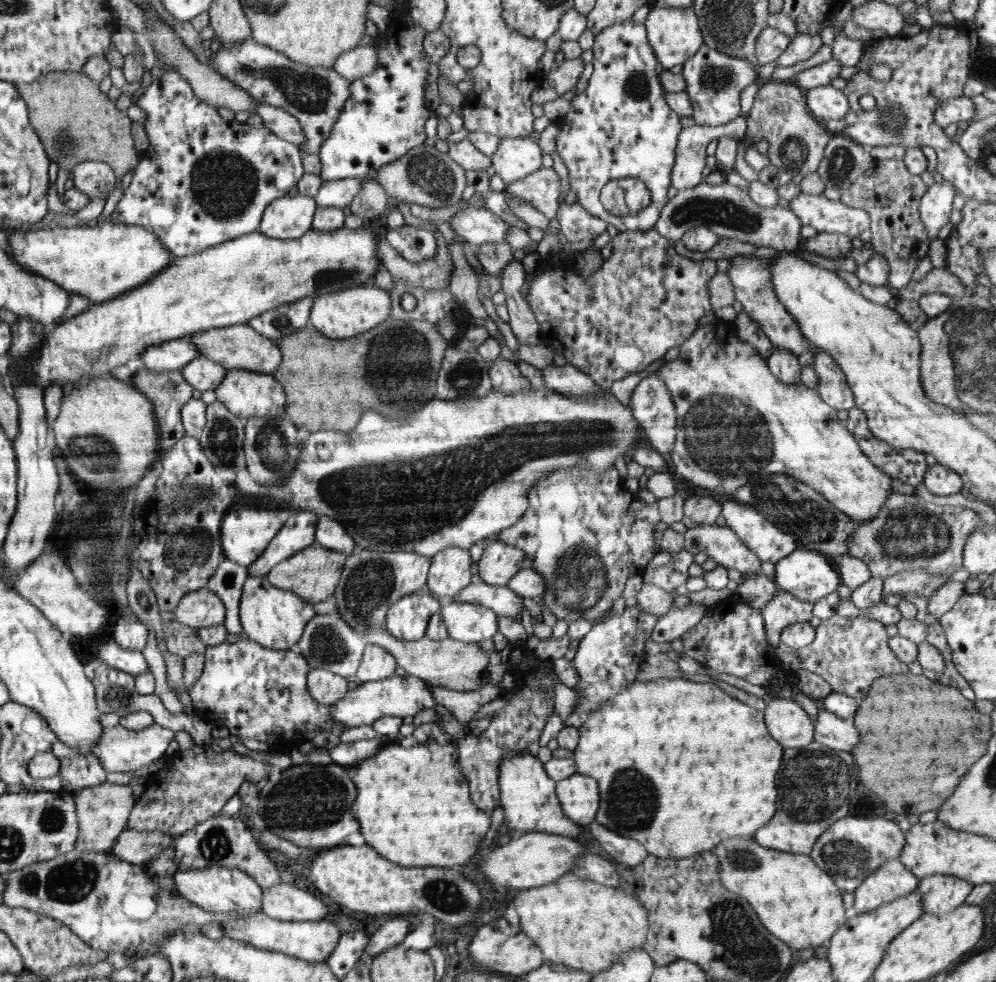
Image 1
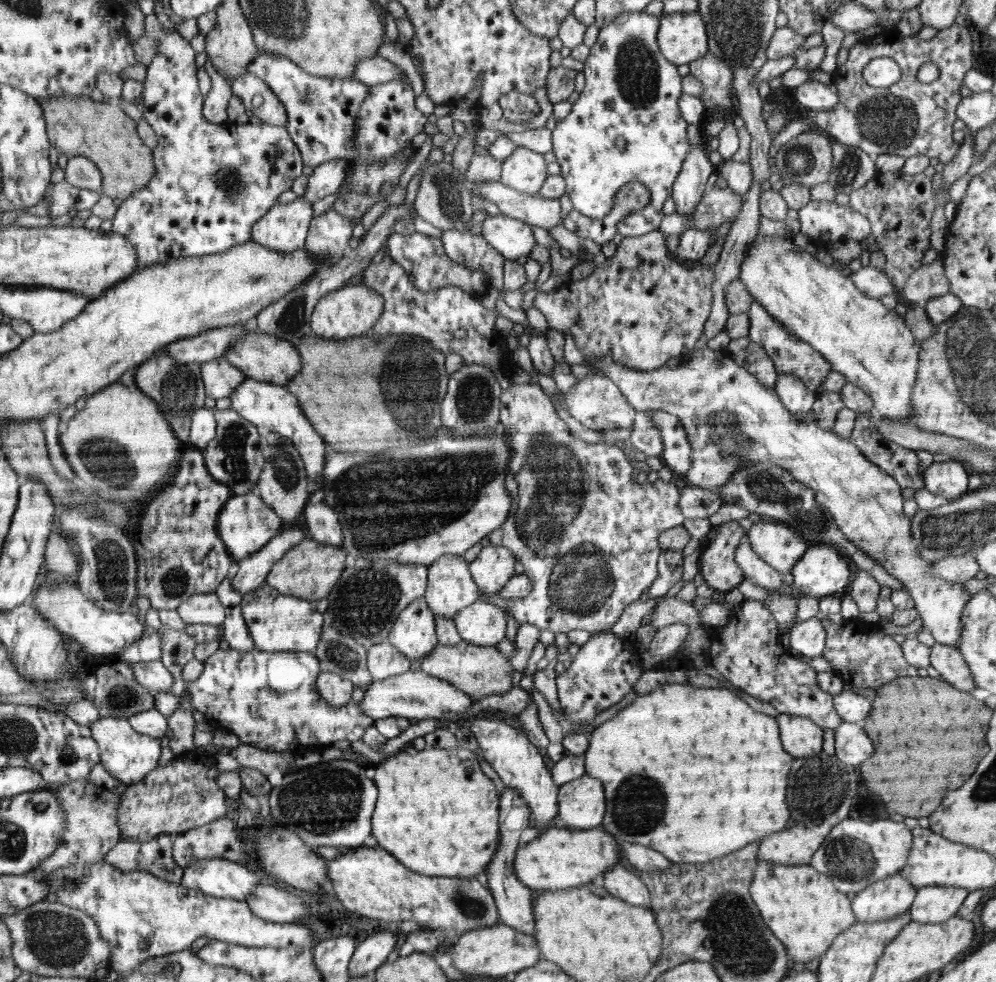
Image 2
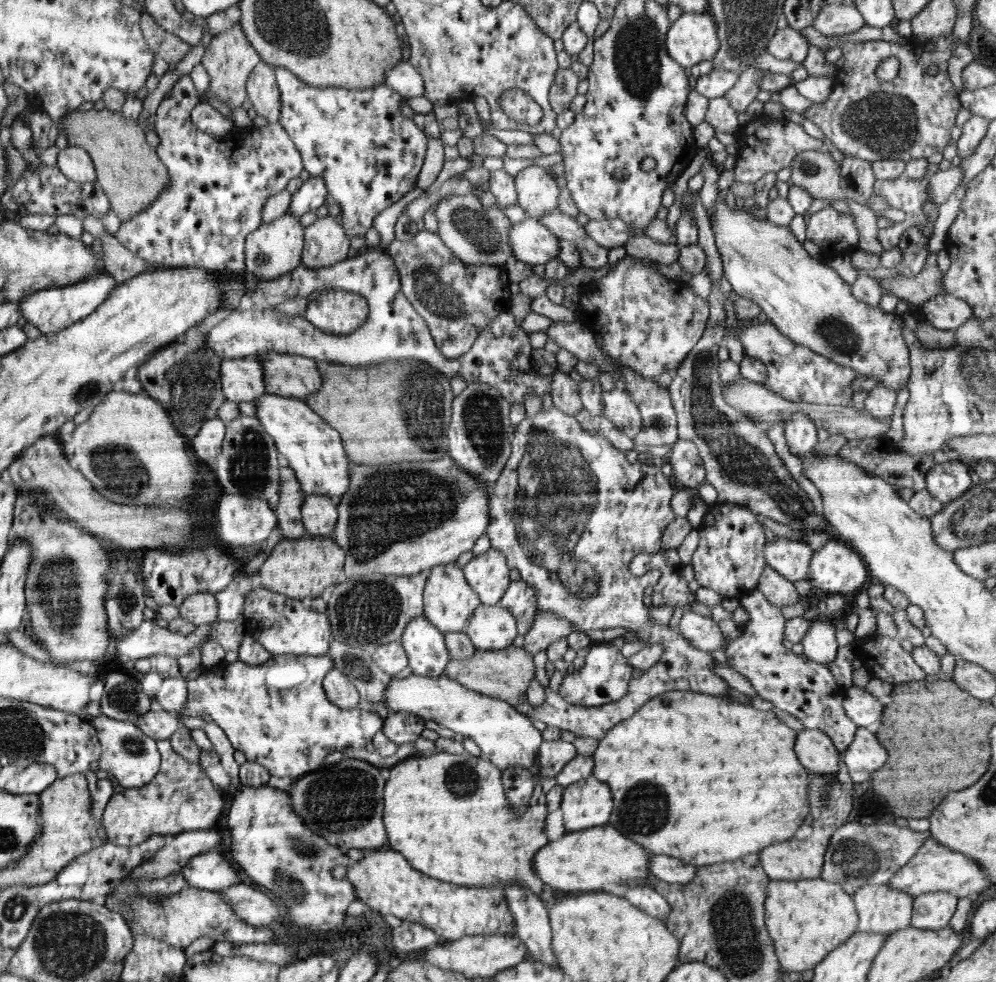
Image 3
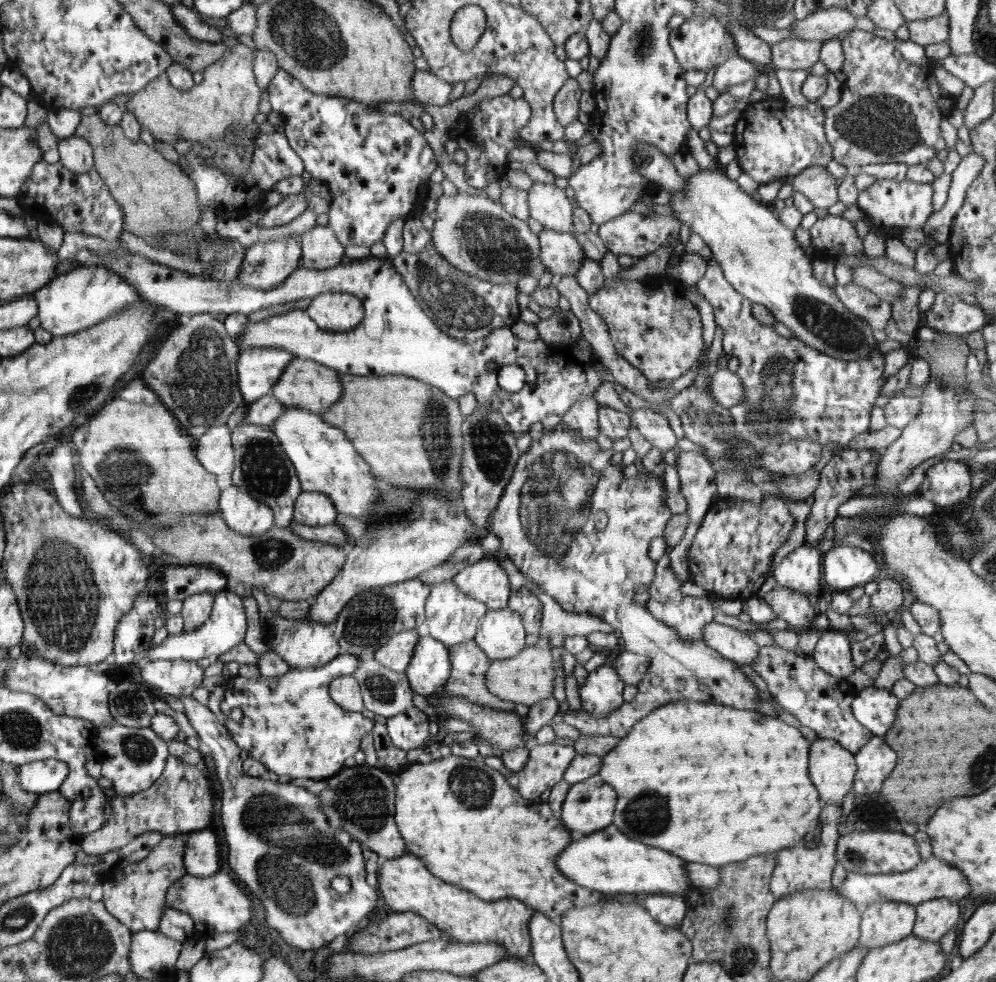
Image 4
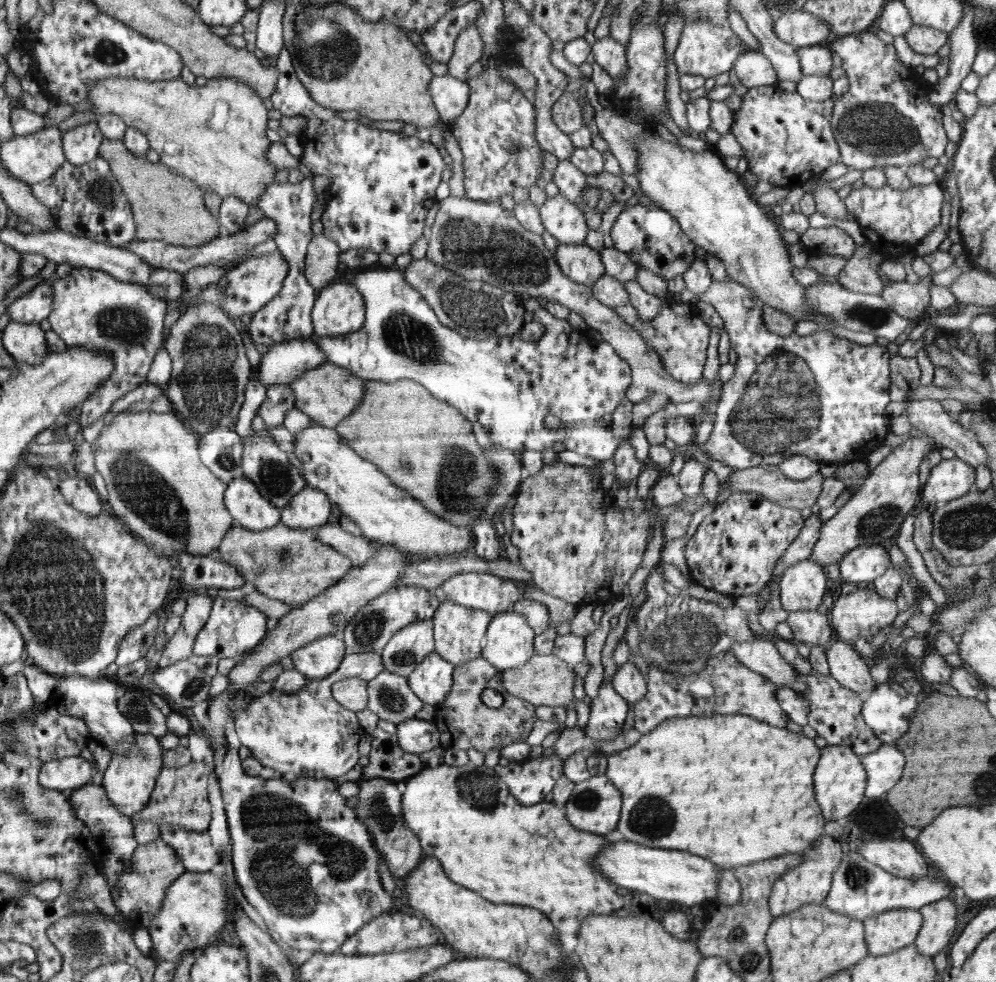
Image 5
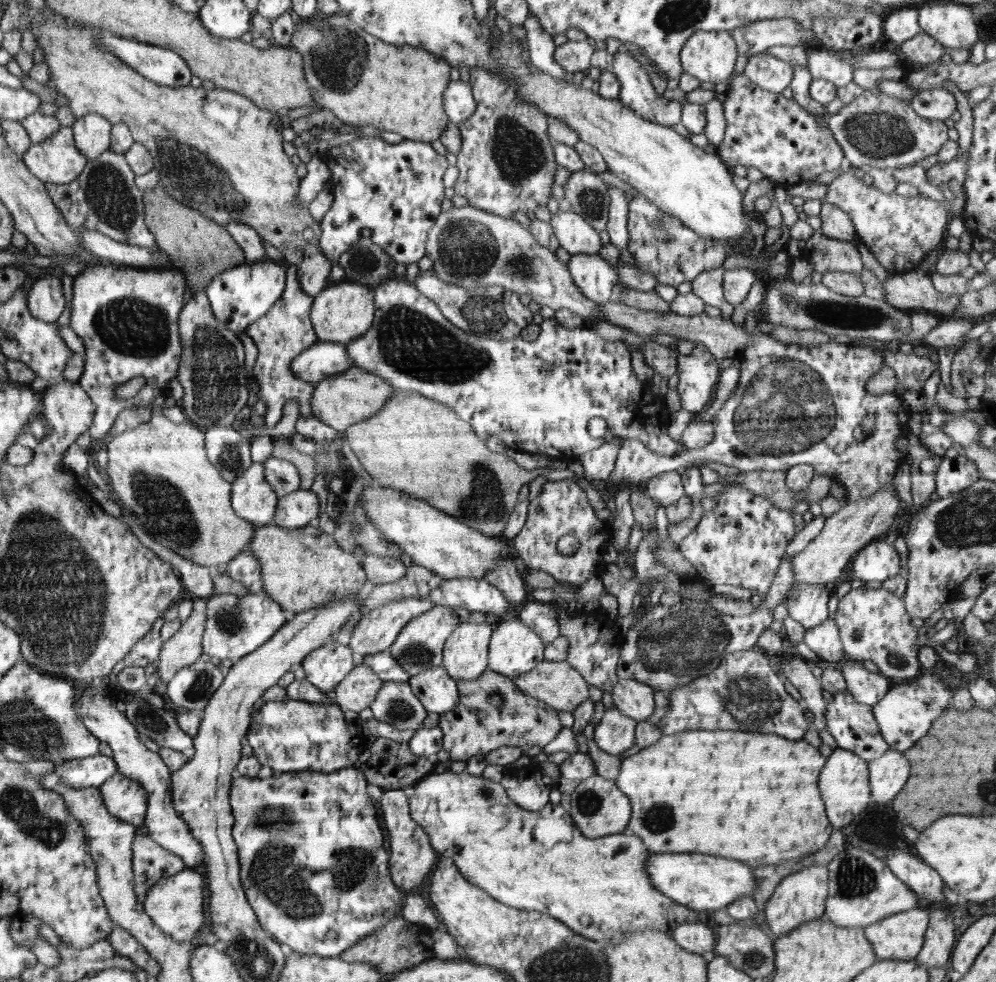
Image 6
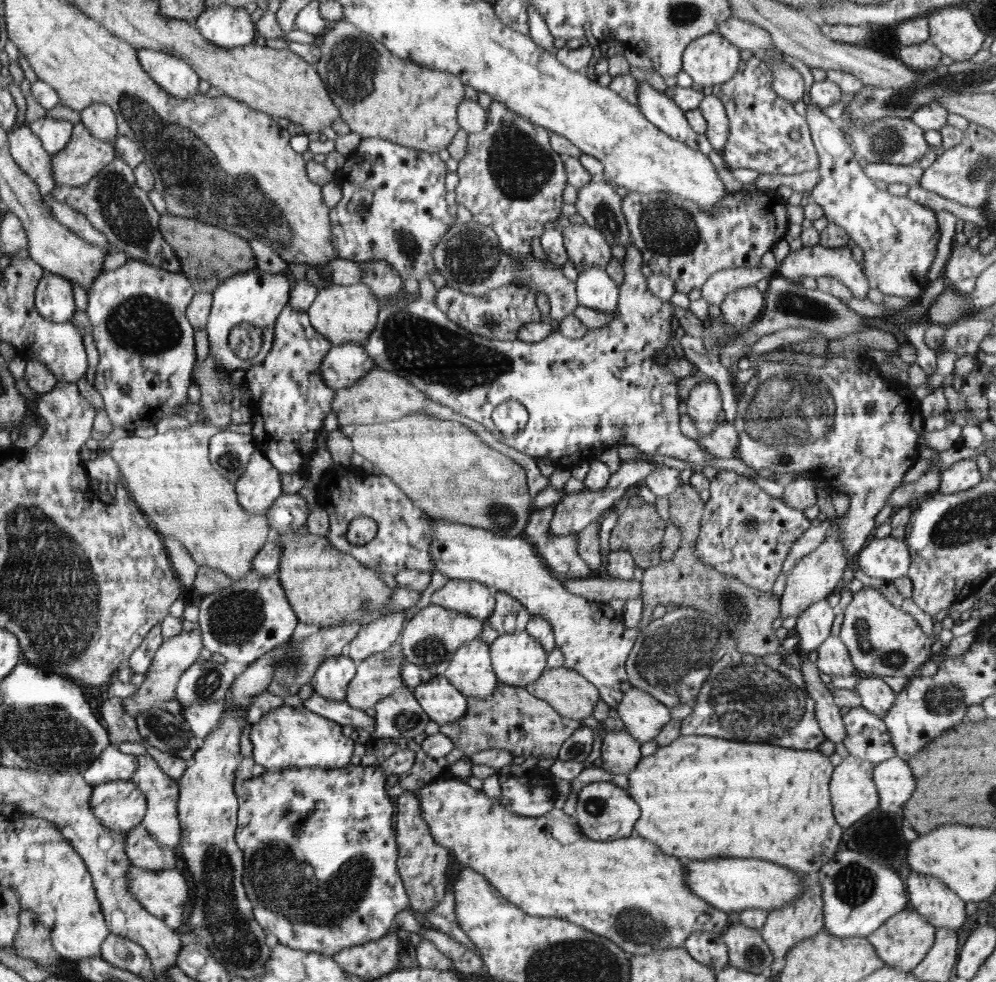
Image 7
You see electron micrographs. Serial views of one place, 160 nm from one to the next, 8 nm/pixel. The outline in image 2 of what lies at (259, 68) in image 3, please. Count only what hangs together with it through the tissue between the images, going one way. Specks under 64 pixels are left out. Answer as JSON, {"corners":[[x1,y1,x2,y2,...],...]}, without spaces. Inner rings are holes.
{"corners":[[249,71,233,78,231,94,266,124,285,126,288,122,285,106,280,99,272,93,270,86]]}

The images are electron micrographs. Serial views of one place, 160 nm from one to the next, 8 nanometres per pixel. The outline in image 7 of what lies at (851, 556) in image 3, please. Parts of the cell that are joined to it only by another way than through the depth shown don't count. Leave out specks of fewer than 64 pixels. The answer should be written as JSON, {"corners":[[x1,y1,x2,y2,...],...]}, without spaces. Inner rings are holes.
{"corners":[[892,536,874,539,858,553,858,566,873,579,893,582,908,574,912,555,907,542]]}

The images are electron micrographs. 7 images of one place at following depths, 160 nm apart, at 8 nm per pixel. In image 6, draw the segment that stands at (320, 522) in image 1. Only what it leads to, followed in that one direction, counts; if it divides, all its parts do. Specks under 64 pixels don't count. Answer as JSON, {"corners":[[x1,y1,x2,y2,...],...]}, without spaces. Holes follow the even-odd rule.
{"corners":[[298,489,277,502,273,523,278,526,296,529,317,520,320,512,320,500,311,489]]}

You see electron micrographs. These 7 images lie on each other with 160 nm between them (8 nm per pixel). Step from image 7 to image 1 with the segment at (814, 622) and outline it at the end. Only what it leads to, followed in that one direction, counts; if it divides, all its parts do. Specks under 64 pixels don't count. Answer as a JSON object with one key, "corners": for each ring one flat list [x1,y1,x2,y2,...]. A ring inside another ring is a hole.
{"corners":[[722,500,721,514,724,520,726,520,725,526,731,528,736,533,736,536,756,554,761,562,776,564,796,550,796,540,791,535,784,533,780,528,776,527,774,523,764,518,752,506,739,503,735,500]]}

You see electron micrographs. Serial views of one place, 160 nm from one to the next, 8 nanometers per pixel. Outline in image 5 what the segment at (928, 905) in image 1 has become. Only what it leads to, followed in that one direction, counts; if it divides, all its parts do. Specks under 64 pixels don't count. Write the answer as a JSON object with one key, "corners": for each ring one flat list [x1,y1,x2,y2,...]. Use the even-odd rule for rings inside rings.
{"corners":[[943,899,919,910,923,919,914,945,920,954,934,958,935,954,947,947,956,928,954,903]]}

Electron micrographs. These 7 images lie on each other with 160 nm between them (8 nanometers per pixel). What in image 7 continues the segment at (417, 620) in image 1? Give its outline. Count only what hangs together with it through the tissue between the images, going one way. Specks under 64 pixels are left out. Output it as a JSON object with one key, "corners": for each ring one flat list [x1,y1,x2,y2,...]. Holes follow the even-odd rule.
{"corners":[[443,674,429,675,426,682,419,684,412,691,429,719,437,722,440,726,461,719,466,712,467,698]]}

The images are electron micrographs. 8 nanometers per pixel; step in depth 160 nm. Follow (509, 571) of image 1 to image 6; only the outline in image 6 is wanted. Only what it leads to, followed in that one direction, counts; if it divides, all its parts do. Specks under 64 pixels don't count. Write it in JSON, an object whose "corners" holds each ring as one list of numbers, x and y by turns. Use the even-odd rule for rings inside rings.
{"corners":[[443,579,428,598,440,606,466,608,470,612,482,612,494,620,506,616,508,599,485,579]]}

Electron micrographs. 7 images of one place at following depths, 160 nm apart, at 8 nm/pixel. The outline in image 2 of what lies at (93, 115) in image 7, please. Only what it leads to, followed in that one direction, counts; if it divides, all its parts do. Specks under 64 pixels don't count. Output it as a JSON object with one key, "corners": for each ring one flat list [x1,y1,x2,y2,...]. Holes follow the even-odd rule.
{"corners":[[73,156,68,158,65,172,65,181,78,188,89,188,98,192,104,182,104,174,97,164,84,156]]}

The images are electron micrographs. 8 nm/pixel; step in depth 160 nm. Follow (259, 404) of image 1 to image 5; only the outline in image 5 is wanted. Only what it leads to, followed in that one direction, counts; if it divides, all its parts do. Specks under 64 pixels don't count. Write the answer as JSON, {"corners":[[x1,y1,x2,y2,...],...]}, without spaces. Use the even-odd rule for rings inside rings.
{"corners":[[314,423,308,430,293,435,293,452,300,460,307,486,325,492,335,510,355,522,363,536,373,543,394,545,406,553,429,559,473,552,470,528,454,526,430,512,419,500,378,472,374,464,362,460,335,429]]}

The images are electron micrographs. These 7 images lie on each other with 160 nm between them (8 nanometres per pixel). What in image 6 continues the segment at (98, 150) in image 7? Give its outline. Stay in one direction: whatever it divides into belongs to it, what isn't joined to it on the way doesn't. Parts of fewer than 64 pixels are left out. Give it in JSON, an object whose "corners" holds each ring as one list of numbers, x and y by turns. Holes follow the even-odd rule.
{"corners":[[61,127,41,143,32,142,22,159,34,176,54,184,74,182,90,162,77,147,71,127]]}

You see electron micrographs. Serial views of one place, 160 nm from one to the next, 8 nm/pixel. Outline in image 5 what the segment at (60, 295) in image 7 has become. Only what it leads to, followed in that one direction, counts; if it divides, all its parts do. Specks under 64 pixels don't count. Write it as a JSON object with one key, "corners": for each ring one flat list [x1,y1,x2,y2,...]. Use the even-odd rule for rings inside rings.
{"corners":[[50,281,36,285,32,292,24,293,6,308,11,322,40,324,48,320,55,307,54,286]]}

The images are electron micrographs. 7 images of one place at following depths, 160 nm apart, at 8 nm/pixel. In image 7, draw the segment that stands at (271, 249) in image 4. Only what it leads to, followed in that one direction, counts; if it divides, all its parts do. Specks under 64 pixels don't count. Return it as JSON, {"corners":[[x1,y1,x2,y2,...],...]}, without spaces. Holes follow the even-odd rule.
{"corners":[[253,269,252,271,242,271,230,279,227,278,212,292,213,306,206,329,210,346,209,353,214,360,216,372,218,370,230,374,237,370,247,372,250,368,264,363,264,358,268,356,268,352,273,346,277,320,280,318,282,310,285,310,292,300,290,289,292,288,286,274,264,273],[241,322,250,322,254,327,262,329,262,350,256,354,256,358,250,358,250,360,238,358,228,345,230,331]]}

